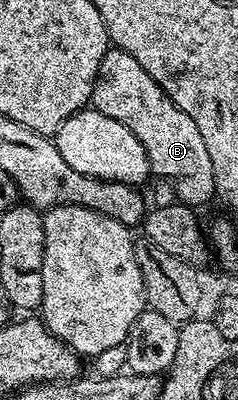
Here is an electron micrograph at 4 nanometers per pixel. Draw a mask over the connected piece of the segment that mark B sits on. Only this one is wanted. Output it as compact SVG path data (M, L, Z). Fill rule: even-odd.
M115 47L109 48L100 64L90 105L102 115L118 119L122 127L134 131L148 156L149 170L155 176L157 173L165 177L183 204L197 207L215 198L214 163L210 163L206 142L202 140L198 126L186 111L176 106L166 91L162 91L162 87L158 87L158 83L154 83L154 79L150 79L150 75L146 75L146 67L142 67L134 55Z

